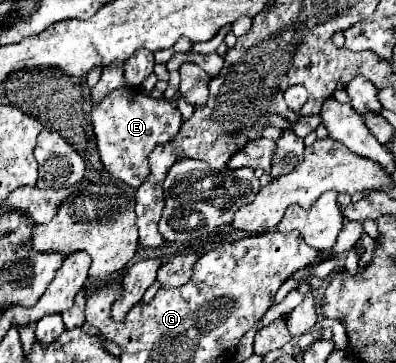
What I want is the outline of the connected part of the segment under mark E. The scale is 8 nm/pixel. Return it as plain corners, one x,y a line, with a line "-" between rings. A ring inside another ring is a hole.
118,88
92,108
92,126
102,162
114,178
132,188
138,188
148,176
148,154
158,144
170,142
178,134
180,124
182,114
178,108
166,100
150,98
138,88

